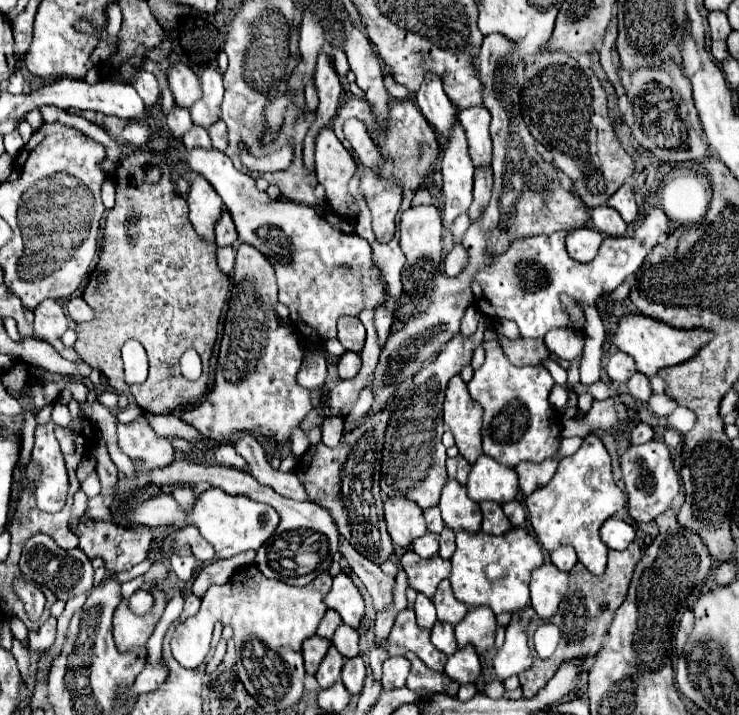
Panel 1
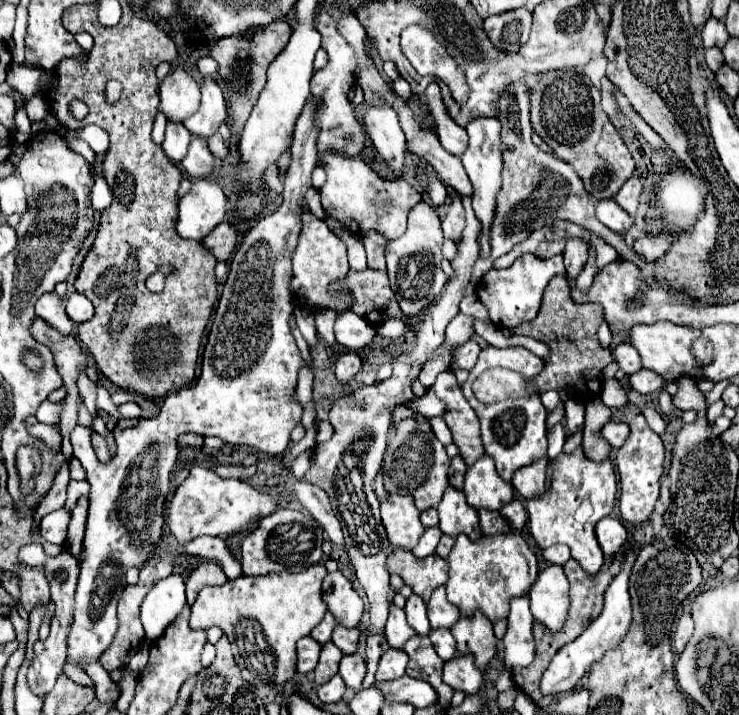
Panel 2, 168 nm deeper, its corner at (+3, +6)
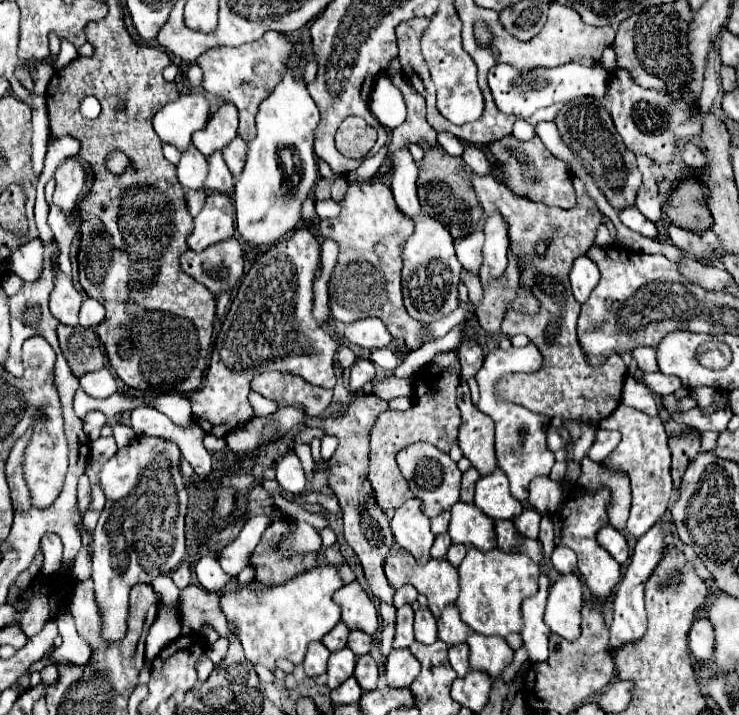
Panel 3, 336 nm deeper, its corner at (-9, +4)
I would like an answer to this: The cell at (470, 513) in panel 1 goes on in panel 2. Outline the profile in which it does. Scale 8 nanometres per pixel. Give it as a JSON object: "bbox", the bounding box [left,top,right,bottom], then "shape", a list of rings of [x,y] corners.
{"bbox":[438,486,482,540],"shape":[[[452,486],[446,488],[442,502],[438,504],[440,524],[438,528],[442,534],[458,536],[466,534],[470,540],[478,540],[482,536],[480,524],[478,524],[478,510],[468,506],[464,500],[464,494]]]}

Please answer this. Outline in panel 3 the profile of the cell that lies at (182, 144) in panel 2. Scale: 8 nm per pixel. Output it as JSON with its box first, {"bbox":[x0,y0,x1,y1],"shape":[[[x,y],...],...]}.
{"bbox":[176,146,208,190],"shape":[[[188,146],[188,150],[180,156],[176,172],[178,172],[178,180],[184,188],[204,190],[204,178],[208,172],[208,162],[206,162],[204,154],[200,154],[196,150],[196,146]]]}

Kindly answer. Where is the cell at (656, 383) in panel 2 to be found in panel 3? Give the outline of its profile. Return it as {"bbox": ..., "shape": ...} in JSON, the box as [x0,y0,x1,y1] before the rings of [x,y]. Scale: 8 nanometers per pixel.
{"bbox":[644,372,682,396],"shape":[[[654,372],[654,374],[644,374],[644,384],[656,394],[656,396],[668,396],[674,394],[676,390],[680,390],[682,382],[676,376],[666,376],[662,372]]]}

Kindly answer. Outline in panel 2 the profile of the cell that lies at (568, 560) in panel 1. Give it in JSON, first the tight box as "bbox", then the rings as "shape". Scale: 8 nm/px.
{"bbox":[542,544,570,566],"shape":[[[554,544],[554,546],[550,546],[550,548],[542,550],[542,556],[550,564],[560,564],[560,566],[570,560],[570,552],[568,552],[568,546],[566,544]]]}

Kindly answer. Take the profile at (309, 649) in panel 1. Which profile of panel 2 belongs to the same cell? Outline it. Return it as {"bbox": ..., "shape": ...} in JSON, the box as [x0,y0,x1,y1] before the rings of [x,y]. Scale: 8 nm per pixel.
{"bbox":[296,636,322,674],"shape":[[[306,636],[296,644],[296,648],[298,648],[298,664],[296,664],[298,672],[300,674],[312,672],[316,668],[316,664],[318,664],[318,654],[320,654],[322,646],[316,644],[310,636]]]}

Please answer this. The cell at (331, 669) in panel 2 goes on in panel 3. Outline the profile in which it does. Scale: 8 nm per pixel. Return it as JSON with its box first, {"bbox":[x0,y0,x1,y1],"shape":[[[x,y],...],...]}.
{"bbox":[328,648,356,688],"shape":[[[350,648],[332,652],[328,660],[328,688],[336,688],[344,680],[348,680],[354,674],[354,666],[356,666],[356,656]]]}

